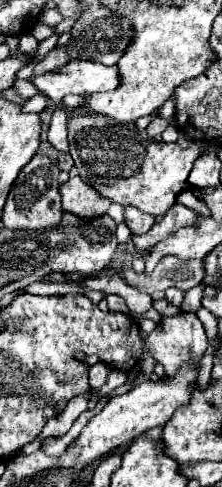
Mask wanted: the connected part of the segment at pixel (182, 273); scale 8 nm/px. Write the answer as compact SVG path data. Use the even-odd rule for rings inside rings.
M164 257L152 275L138 275L132 269L122 271L124 279L128 285L138 287L140 291L154 293L154 291L164 291L168 287L178 287L182 291L188 291L190 287L196 287L202 281L204 267L202 259L192 259L192 261L182 261L178 257Z

